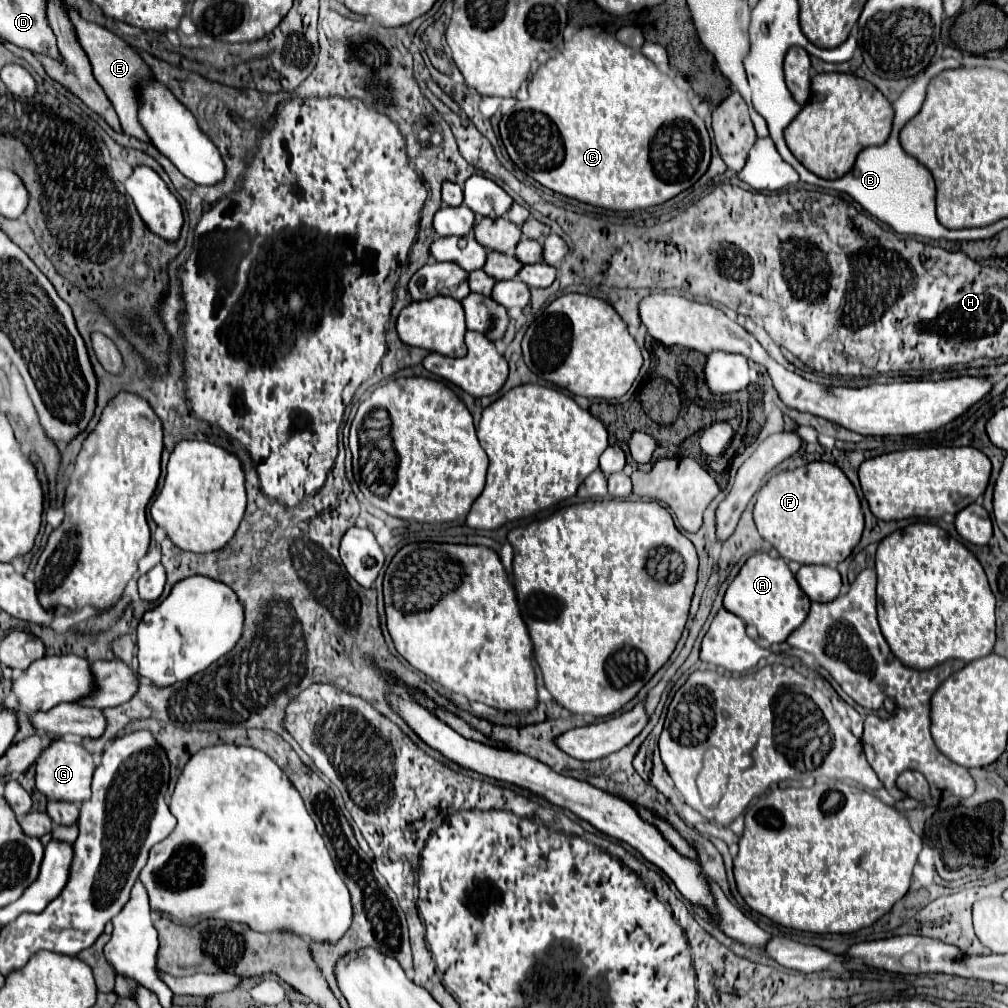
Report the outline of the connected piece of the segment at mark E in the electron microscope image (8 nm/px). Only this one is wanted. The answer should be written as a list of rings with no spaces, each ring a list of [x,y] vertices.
[[[67,6],[67,12],[69,12],[69,18],[75,26],[75,32],[77,32],[77,38],[83,46],[83,50],[87,52],[89,60],[91,60],[91,66],[93,66],[93,74],[95,78],[99,80],[99,84],[103,86],[103,90],[107,92],[107,98],[111,100],[111,104],[115,106],[115,112],[121,120],[121,128],[125,134],[131,134],[131,136],[137,136],[145,142],[149,142],[147,134],[143,132],[143,128],[139,126],[137,122],[137,102],[135,102],[135,96],[137,96],[137,82],[143,80],[143,78],[149,78],[151,76],[151,70],[149,66],[135,54],[133,48],[129,48],[119,36],[111,34],[107,28],[103,26],[97,26],[93,22],[85,22],[81,20],[81,16]]]

